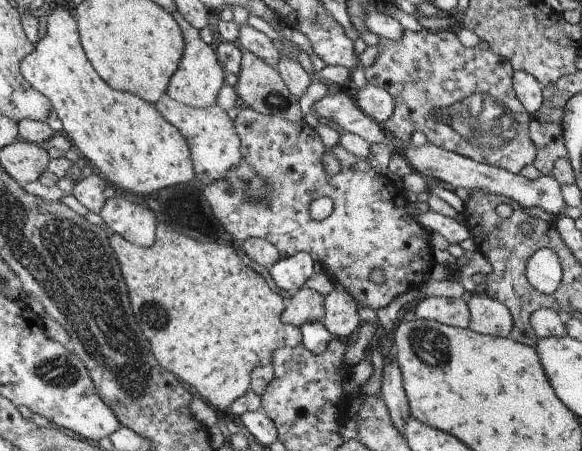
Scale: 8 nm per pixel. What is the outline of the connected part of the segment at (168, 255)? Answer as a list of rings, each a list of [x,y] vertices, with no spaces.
[[[157,222],[156,240],[149,247],[138,246],[113,233],[111,245],[123,270],[130,304],[142,332],[150,341],[153,355],[165,370],[174,373],[221,411],[250,389],[251,372],[272,363],[276,349],[302,343],[300,328],[282,321],[286,303],[267,281],[239,258],[235,248],[216,242],[197,241]]]

